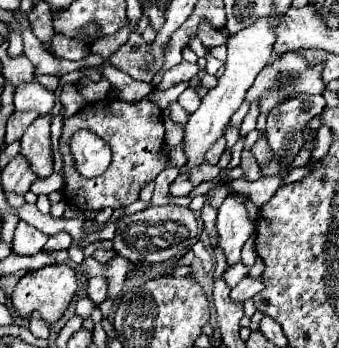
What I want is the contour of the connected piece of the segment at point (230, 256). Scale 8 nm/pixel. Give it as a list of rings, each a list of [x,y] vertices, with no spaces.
[[[233,192],[219,206],[219,216],[217,216],[219,246],[223,246],[229,266],[241,260],[241,246],[255,232],[255,224],[249,218],[247,206],[245,206],[247,198],[249,194],[245,192]]]

